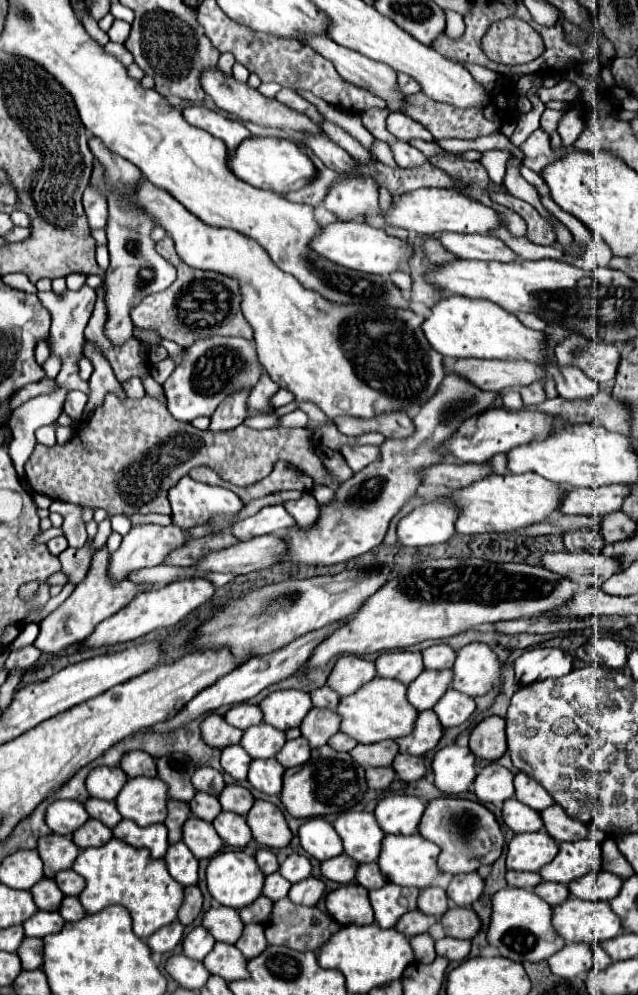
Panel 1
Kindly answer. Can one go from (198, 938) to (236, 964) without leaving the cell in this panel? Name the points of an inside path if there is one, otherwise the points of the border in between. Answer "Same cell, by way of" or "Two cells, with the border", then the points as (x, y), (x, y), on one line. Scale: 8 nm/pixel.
Two cells, with the border (201, 961), (212, 951), (212, 948), (214, 947), (214, 944), (217, 941)

